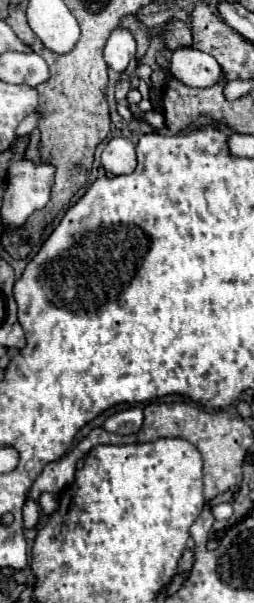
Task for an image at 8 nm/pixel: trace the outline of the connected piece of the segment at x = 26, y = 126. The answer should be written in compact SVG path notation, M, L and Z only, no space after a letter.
M32 113L32 115L28 115L20 125L18 125L18 129L16 129L16 137L18 139L24 139L28 133L32 133L34 129L36 129L36 121L38 121L38 113Z

